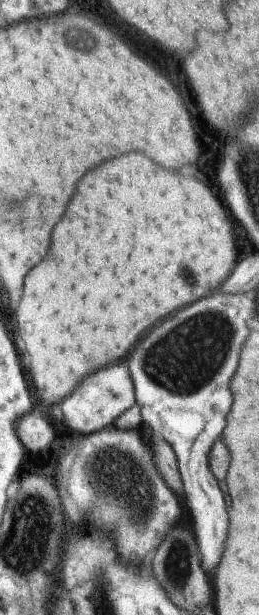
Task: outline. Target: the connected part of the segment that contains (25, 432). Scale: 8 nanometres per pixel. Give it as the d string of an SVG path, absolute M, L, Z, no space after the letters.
M33 412L21 417L16 432L23 445L35 453L48 450L56 437L52 425Z

